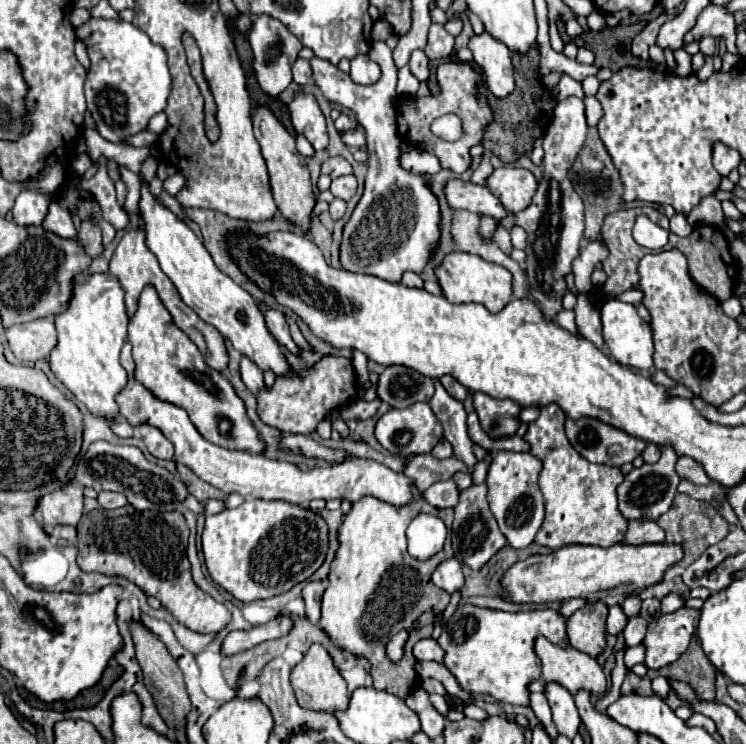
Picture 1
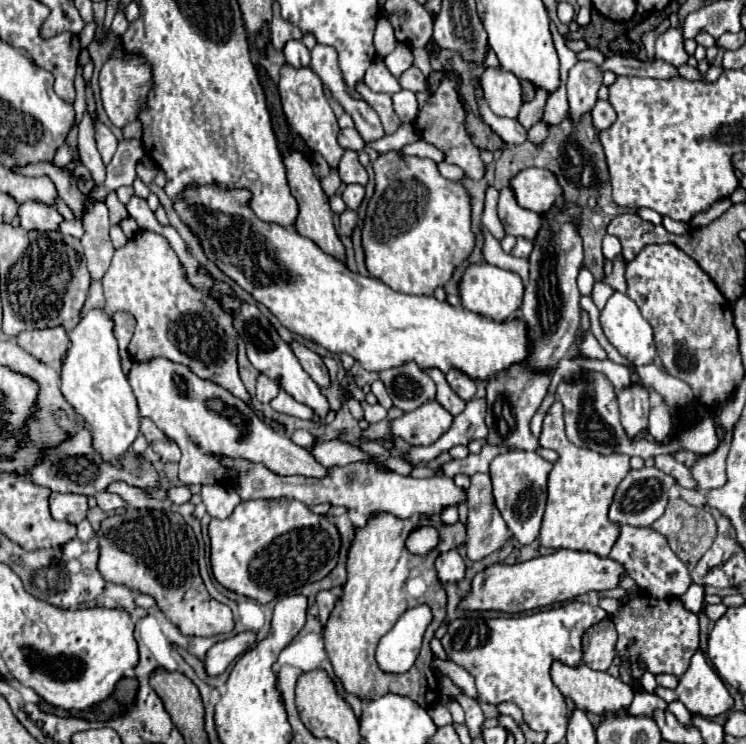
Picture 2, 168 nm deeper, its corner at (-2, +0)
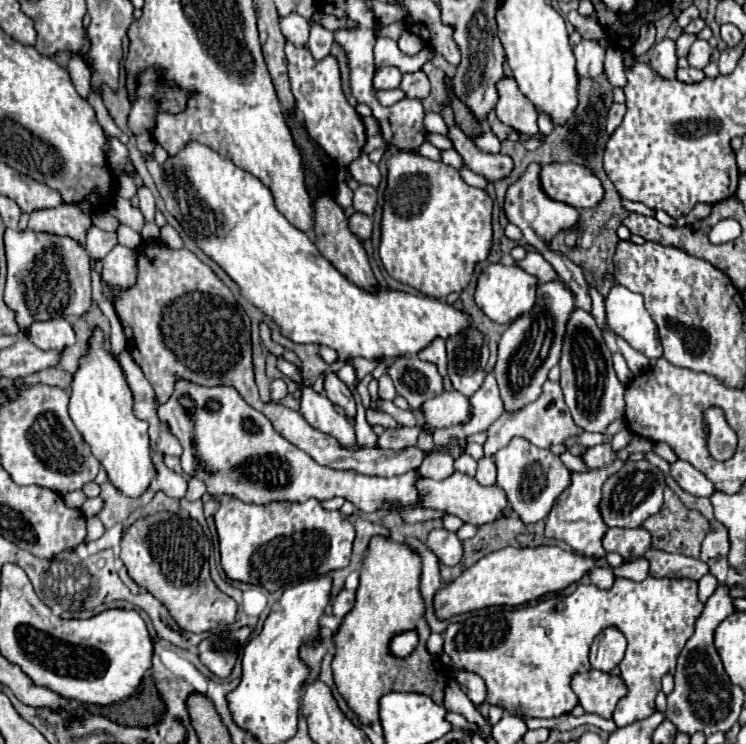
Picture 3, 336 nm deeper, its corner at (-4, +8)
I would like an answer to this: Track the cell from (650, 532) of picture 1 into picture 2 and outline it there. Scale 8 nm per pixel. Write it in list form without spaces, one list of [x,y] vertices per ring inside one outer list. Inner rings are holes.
[[[621,526],[619,538],[613,544],[609,558],[619,562],[625,568],[625,574],[635,580],[635,584],[649,594],[651,598],[669,598],[681,596],[693,584],[687,566],[673,554],[665,536],[655,532],[653,528],[635,528],[635,526]]]

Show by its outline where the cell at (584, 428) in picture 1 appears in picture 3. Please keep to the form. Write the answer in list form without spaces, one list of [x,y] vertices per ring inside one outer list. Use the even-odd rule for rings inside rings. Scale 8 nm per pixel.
[[[577,308],[571,314],[571,320],[567,324],[567,336],[563,340],[563,354],[559,366],[561,366],[561,388],[565,394],[565,404],[569,406],[575,424],[581,430],[603,434],[615,420],[621,418],[625,410],[623,402],[625,386],[619,382],[613,370],[611,352],[607,350],[601,338],[601,330],[595,318],[589,312],[583,312],[581,308]]]

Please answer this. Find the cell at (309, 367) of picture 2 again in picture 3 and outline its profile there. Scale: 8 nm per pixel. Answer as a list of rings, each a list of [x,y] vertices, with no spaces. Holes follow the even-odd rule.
[[[335,372],[325,374],[325,394],[333,404],[341,406],[349,418],[355,418],[355,398],[347,384],[341,382]]]

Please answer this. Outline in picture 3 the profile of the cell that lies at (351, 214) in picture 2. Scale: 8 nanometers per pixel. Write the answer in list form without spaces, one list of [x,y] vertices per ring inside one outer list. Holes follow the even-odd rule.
[[[355,212],[353,216],[349,216],[349,230],[359,238],[359,240],[367,240],[371,236],[371,218],[367,214]]]

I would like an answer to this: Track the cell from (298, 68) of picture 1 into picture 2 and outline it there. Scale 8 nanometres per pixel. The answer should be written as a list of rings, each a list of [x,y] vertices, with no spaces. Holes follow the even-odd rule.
[[[289,40],[283,48],[283,56],[295,68],[309,66],[309,50],[301,44],[301,40]]]

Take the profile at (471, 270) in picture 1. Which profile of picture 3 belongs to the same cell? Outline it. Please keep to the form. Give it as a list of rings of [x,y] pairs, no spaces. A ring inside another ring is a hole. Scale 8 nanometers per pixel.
[[[489,264],[477,280],[477,290],[475,290],[475,304],[495,322],[499,324],[509,324],[521,314],[527,314],[533,304],[535,304],[535,288],[537,288],[537,278],[521,270],[517,264],[513,266],[503,266],[503,264]]]

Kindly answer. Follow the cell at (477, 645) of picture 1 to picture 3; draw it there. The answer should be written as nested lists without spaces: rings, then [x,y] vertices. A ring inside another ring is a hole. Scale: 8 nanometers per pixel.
[[[647,576],[643,582],[631,582],[617,578],[611,590],[599,590],[597,586],[579,584],[569,596],[551,596],[539,600],[537,604],[521,608],[503,608],[491,614],[475,614],[465,622],[453,622],[443,632],[445,652],[453,658],[457,668],[467,668],[479,674],[487,684],[489,704],[501,706],[509,714],[525,714],[531,718],[553,718],[567,714],[575,708],[577,696],[569,686],[569,680],[577,672],[589,670],[589,646],[593,638],[607,626],[617,626],[627,636],[627,654],[621,662],[621,678],[629,684],[629,694],[617,704],[613,712],[613,722],[625,726],[627,720],[643,720],[655,712],[655,696],[661,690],[661,678],[665,674],[675,674],[677,658],[693,636],[695,620],[701,616],[703,604],[697,598],[695,580],[659,580]]]

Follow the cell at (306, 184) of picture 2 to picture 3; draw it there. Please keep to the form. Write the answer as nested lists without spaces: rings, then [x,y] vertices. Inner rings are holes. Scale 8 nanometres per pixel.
[[[321,194],[321,196],[315,200],[313,208],[315,208],[315,212],[313,212],[313,220],[315,220],[313,232],[315,232],[315,244],[317,244],[319,252],[321,252],[343,276],[347,276],[353,284],[373,290],[373,286],[375,286],[377,282],[375,282],[375,278],[373,278],[373,272],[371,272],[367,254],[365,254],[365,250],[363,250],[359,238],[349,232],[349,228],[347,228],[347,218],[345,218],[341,206],[337,206],[337,204],[333,202],[333,198]]]

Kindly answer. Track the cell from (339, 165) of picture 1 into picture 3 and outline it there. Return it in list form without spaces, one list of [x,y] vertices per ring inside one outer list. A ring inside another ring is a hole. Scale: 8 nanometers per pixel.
[[[361,152],[349,166],[351,176],[359,182],[359,184],[369,184],[369,186],[379,186],[381,182],[381,174],[377,164],[373,164],[365,152]]]

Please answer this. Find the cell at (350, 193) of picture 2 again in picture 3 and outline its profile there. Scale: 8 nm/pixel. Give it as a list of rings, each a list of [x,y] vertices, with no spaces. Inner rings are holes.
[[[361,184],[355,194],[353,194],[353,208],[357,212],[363,212],[367,216],[373,214],[373,208],[377,204],[377,192],[373,186],[367,186],[367,184]]]

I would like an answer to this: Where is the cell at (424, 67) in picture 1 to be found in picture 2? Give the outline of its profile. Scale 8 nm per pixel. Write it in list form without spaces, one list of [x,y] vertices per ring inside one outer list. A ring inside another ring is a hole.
[[[411,66],[409,70],[405,70],[401,76],[399,76],[399,84],[401,88],[405,90],[411,90],[411,92],[423,92],[425,90],[425,76],[421,74],[421,70],[417,66]]]

